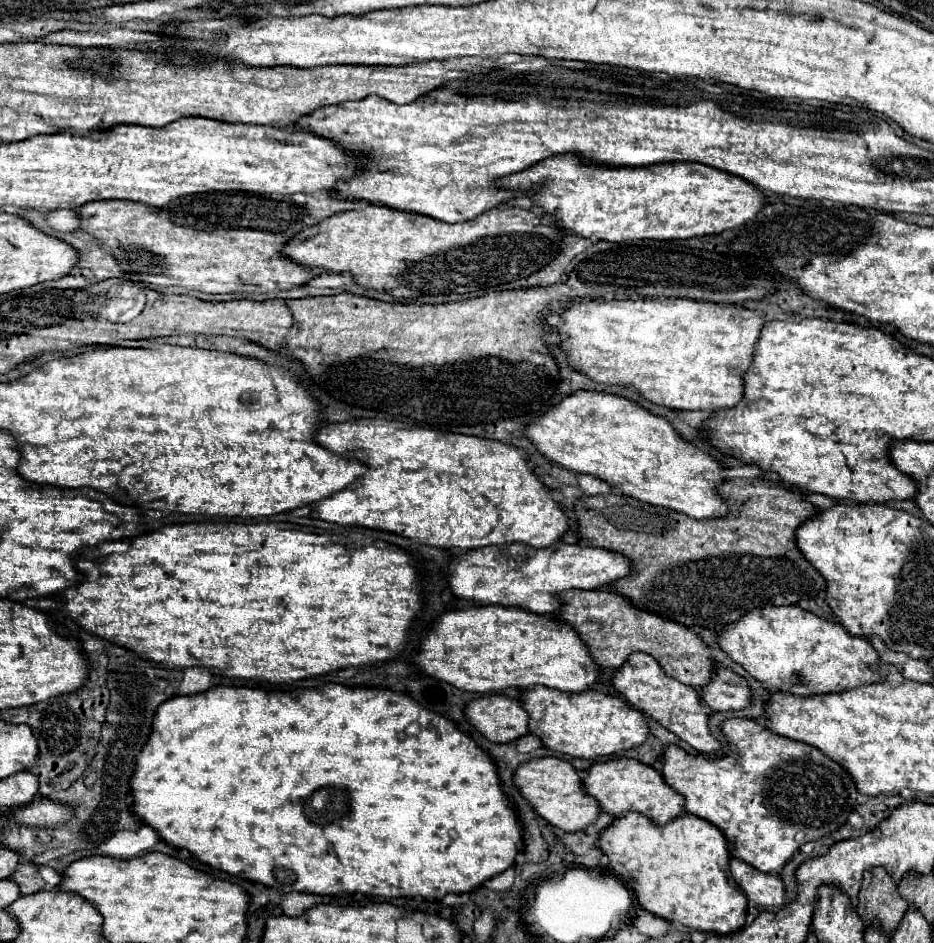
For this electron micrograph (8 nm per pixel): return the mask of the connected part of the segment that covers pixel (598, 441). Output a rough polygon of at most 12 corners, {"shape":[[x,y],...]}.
{"shape":[[571,393],[523,435],[545,459],[695,519],[723,467],[629,399]]}

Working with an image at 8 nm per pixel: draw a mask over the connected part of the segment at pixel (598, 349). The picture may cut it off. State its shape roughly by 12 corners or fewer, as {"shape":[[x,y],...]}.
{"shape":[[691,299],[557,313],[571,369],[731,409],[763,321]]}

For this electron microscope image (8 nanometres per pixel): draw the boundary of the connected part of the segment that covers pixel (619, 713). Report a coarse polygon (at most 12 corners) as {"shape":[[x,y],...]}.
{"shape":[[521,691],[529,733],[581,759],[647,739],[645,715],[599,691]]}

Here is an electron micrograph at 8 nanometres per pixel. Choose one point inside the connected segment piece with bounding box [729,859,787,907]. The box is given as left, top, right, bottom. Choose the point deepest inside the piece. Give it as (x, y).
(767, 890)

